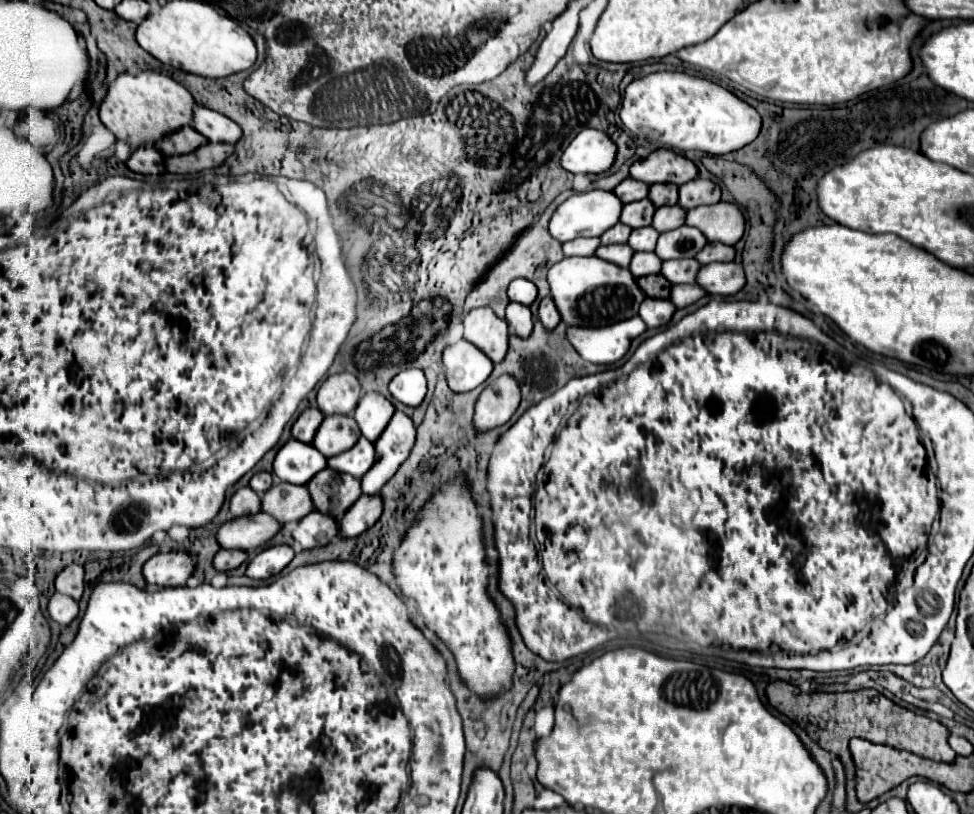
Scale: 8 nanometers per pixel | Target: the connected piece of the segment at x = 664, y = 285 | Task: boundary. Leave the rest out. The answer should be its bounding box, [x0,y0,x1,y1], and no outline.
[637,274,671,298]

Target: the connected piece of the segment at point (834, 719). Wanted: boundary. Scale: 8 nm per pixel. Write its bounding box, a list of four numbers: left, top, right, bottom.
[767,682,957,764]

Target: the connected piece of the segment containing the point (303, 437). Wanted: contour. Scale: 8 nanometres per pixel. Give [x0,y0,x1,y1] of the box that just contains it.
[293,408,323,444]

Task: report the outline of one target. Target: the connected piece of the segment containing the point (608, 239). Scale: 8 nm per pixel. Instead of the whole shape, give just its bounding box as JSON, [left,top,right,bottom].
[599,224,631,246]

